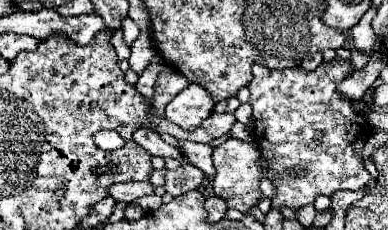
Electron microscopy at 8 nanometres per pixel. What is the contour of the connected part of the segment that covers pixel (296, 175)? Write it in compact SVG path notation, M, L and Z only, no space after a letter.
M337 57L329 63L321 63L315 71L305 71L301 67L275 71L261 65L253 65L253 81L249 83L249 103L253 107L255 121L253 137L255 141L259 141L257 147L267 157L269 169L277 171L277 177L271 181L277 191L273 207L299 209L303 205L313 203L317 195L333 195L339 189L359 191L371 181L371 175L363 167L361 159L361 147L365 145L365 139L371 135L367 117L361 115L361 111L353 111L353 101L345 99L345 95L337 91L337 85L351 73L351 61L343 61Z

